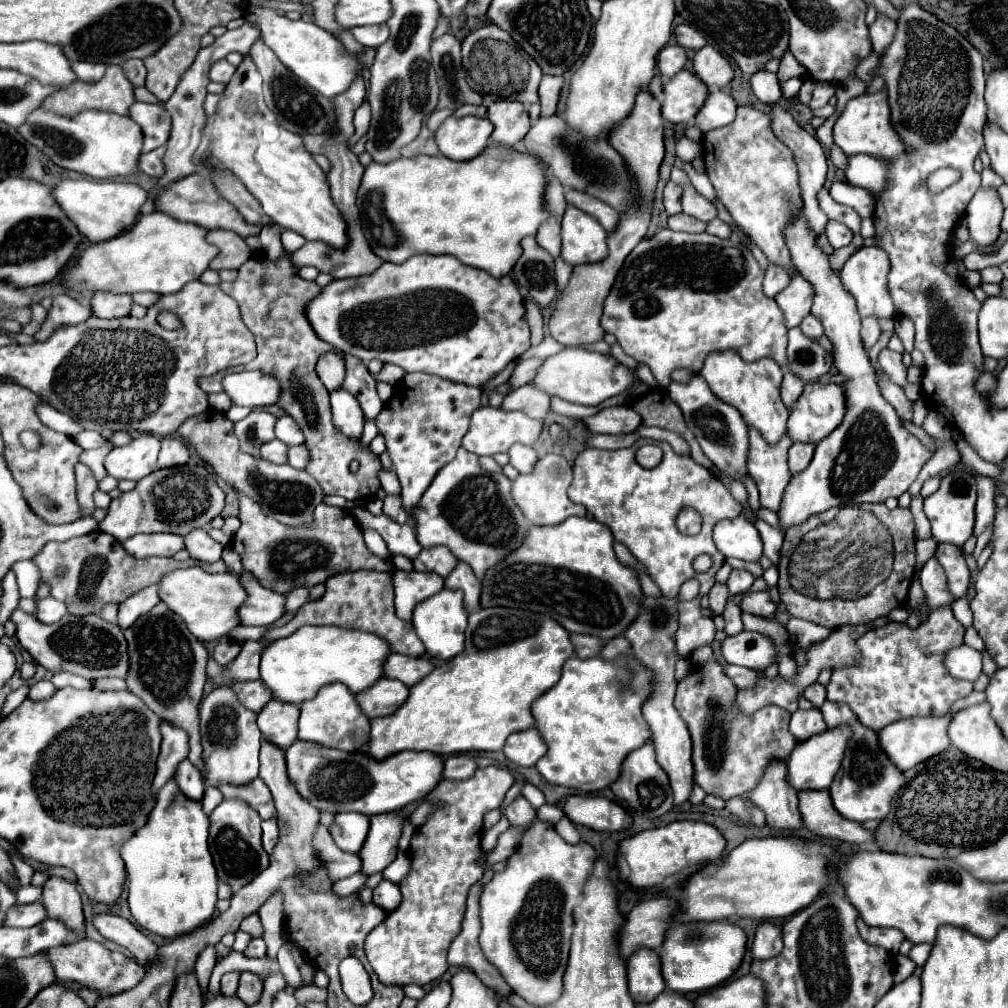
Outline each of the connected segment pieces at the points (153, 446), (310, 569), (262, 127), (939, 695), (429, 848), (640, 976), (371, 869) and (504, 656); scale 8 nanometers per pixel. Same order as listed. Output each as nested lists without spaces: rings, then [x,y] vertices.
[[[137,434],[131,444],[113,448],[105,458],[105,470],[117,480],[141,480],[155,472],[159,454],[159,438],[153,434]]]
[[[239,494],[241,506],[241,528],[231,540],[231,548],[241,556],[245,570],[249,570],[263,588],[279,594],[289,594],[299,586],[315,586],[325,582],[333,574],[343,574],[349,570],[383,570],[393,568],[391,560],[381,560],[373,556],[365,542],[359,524],[351,518],[353,514],[343,508],[319,504],[315,508],[315,524],[311,528],[287,528],[275,518],[261,512],[259,504]]]
[[[251,56],[243,58],[221,96],[225,100],[219,100],[217,114],[209,116],[203,128],[209,154],[245,184],[275,224],[307,240],[323,240],[333,248],[345,248],[347,226],[329,196],[327,176],[305,150],[301,136],[281,128],[263,102],[261,76]]]
[[[939,606],[931,610],[927,622],[923,622],[919,628],[911,629],[906,622],[891,622],[883,628],[869,630],[865,636],[857,640],[857,646],[861,650],[859,664],[851,668],[833,670],[831,682],[827,686],[827,700],[833,702],[845,702],[851,706],[851,710],[857,714],[859,722],[873,732],[879,732],[891,722],[911,718],[911,716],[943,716],[951,710],[951,704],[963,696],[969,696],[973,692],[973,682],[953,678],[947,674],[947,668],[943,666],[943,654],[949,648],[963,644],[965,628],[957,622],[949,606]]]
[[[497,766],[479,768],[471,778],[467,780],[443,780],[429,796],[429,802],[441,802],[425,820],[421,828],[415,830],[409,846],[411,856],[411,872],[399,882],[403,902],[399,908],[387,914],[387,918],[367,936],[365,940],[365,954],[369,958],[369,964],[373,966],[375,974],[383,984],[419,984],[427,986],[441,978],[447,970],[447,948],[451,940],[461,932],[461,922],[465,916],[465,900],[469,894],[469,888],[481,880],[483,868],[479,866],[479,858],[483,856],[481,848],[481,832],[483,832],[483,816],[495,808],[501,806],[507,790],[513,786],[513,776]]]
[[[639,950],[627,960],[629,992],[637,1004],[655,1000],[665,990],[661,974],[661,958],[655,950]]]
[[[379,814],[371,818],[369,836],[359,850],[361,858],[361,874],[371,876],[381,872],[395,860],[397,842],[401,836],[401,818],[397,814]]]
[[[479,608],[469,614],[465,632],[465,650],[453,660],[437,666],[431,676],[425,676],[411,688],[407,702],[387,718],[371,720],[369,756],[385,760],[401,750],[429,750],[441,756],[459,752],[493,752],[501,750],[511,732],[527,730],[533,726],[531,704],[561,678],[561,668],[567,658],[575,656],[567,630],[547,620],[543,614],[513,608]]]

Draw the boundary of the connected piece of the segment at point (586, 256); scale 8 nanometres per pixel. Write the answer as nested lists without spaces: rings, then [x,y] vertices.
[[[567,206],[561,222],[561,258],[571,266],[597,262],[607,256],[607,232],[575,206]]]

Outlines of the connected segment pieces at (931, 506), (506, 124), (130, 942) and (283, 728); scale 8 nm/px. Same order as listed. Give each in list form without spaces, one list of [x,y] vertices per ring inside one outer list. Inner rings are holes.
[[[951,472],[941,478],[941,486],[935,494],[925,498],[925,514],[931,522],[931,532],[937,542],[949,542],[955,546],[963,546],[975,526],[975,502],[977,502],[977,482],[971,474]]]
[[[499,100],[487,108],[487,118],[493,124],[491,140],[505,146],[517,146],[531,128],[529,114],[517,100]]]
[[[95,914],[93,926],[101,936],[121,944],[137,956],[137,962],[143,966],[157,954],[155,942],[151,942],[145,934],[141,934],[129,920],[117,914]]]
[[[271,700],[257,716],[257,724],[263,738],[277,744],[281,750],[289,748],[297,740],[297,720],[299,706],[283,704],[281,700]]]

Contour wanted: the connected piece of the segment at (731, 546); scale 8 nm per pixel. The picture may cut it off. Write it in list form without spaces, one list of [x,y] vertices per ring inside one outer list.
[[[743,516],[723,520],[715,526],[713,540],[725,558],[739,558],[745,562],[759,562],[763,544],[757,528]]]

